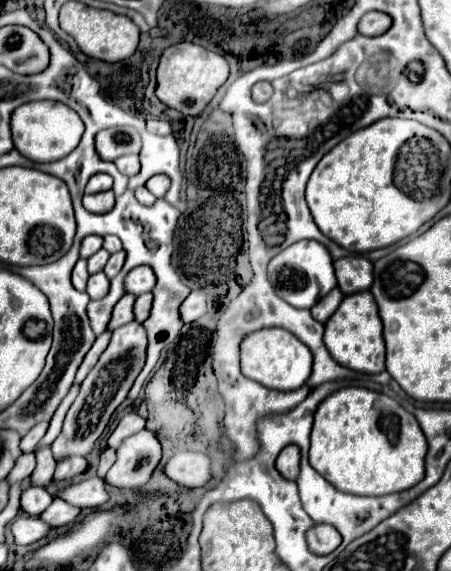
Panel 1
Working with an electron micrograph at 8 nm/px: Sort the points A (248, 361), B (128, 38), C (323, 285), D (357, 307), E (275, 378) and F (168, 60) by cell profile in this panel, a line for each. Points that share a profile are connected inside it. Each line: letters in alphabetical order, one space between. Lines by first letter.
A E
B
C
D
F

